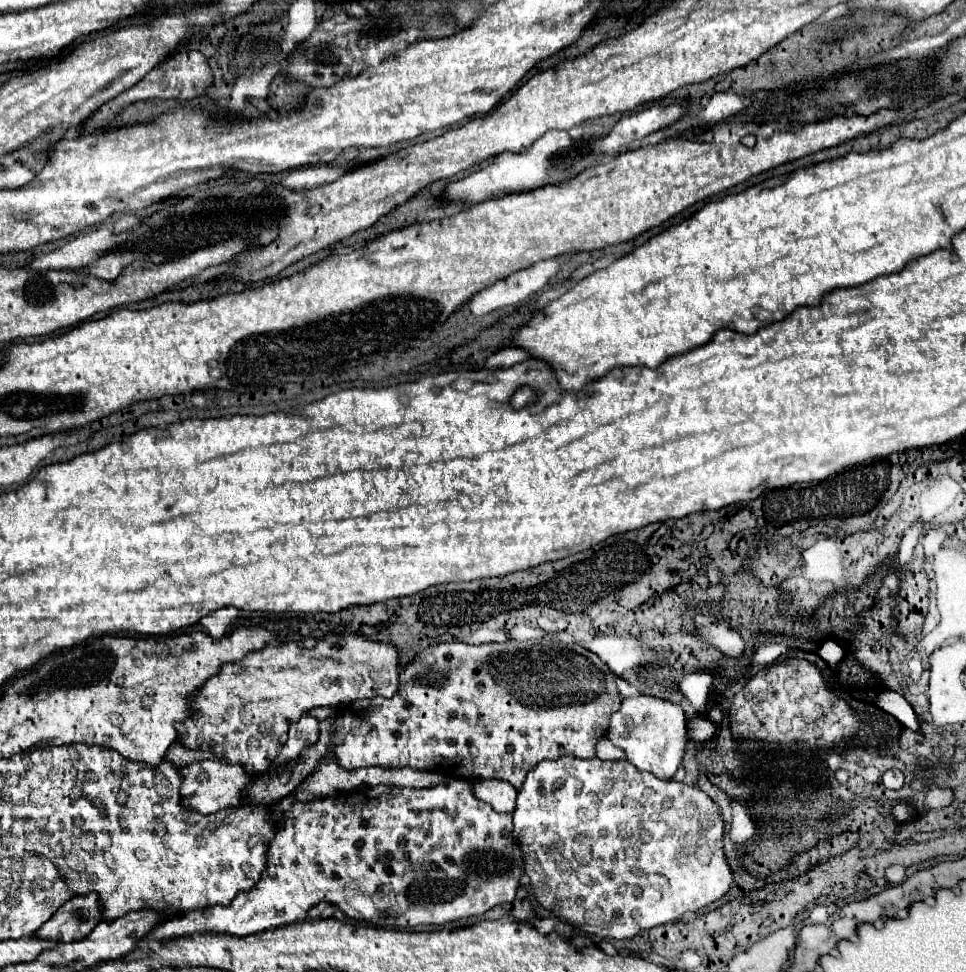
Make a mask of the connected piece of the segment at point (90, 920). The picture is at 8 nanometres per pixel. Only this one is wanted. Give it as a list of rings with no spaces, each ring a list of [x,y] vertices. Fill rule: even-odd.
[[[96,894],[76,896],[62,904],[54,916],[38,928],[38,936],[54,942],[82,940],[100,922],[100,900]]]

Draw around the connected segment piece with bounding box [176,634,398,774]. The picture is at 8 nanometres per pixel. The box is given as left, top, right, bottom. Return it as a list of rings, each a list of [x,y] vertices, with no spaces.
[[[324,636],[314,648],[302,648],[296,642],[268,644],[260,652],[250,652],[238,662],[228,662],[220,672],[196,690],[190,702],[190,718],[176,724],[178,742],[192,750],[210,750],[216,758],[228,763],[240,763],[248,774],[264,774],[284,740],[288,738],[288,726],[298,722],[302,714],[316,706],[340,706],[356,698],[392,698],[398,690],[398,652],[384,642],[368,642],[362,636]]]

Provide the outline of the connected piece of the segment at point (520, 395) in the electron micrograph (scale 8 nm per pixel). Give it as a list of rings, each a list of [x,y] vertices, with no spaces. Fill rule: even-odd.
[[[526,386],[520,388],[520,390],[512,396],[512,406],[514,406],[514,408],[518,408],[518,406],[522,408],[522,406],[526,406],[528,402],[532,402],[532,390],[528,390]]]

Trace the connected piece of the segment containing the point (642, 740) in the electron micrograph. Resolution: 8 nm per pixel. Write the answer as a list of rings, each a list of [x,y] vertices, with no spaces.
[[[632,696],[632,698],[624,698],[622,706],[618,712],[614,712],[610,716],[610,726],[606,732],[606,738],[620,750],[624,750],[626,760],[630,764],[634,764],[638,770],[644,772],[652,772],[656,778],[660,780],[670,780],[674,776],[674,772],[678,770],[684,750],[686,750],[686,716],[684,710],[672,702],[654,698],[654,696]]]

